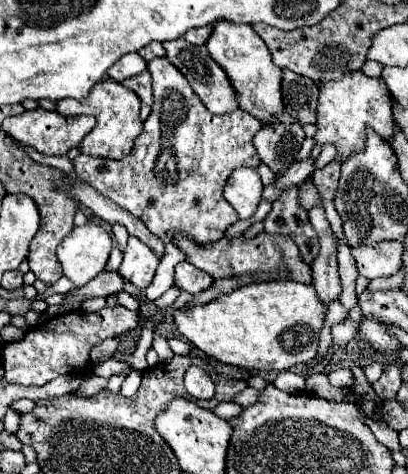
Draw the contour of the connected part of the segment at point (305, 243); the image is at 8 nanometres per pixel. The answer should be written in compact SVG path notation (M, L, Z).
M298 187L284 189L284 193L272 203L272 211L266 215L262 223L264 223L266 233L294 235L294 241L298 241L300 255L306 265L310 265L316 259L320 243L308 221L306 209L300 205Z

